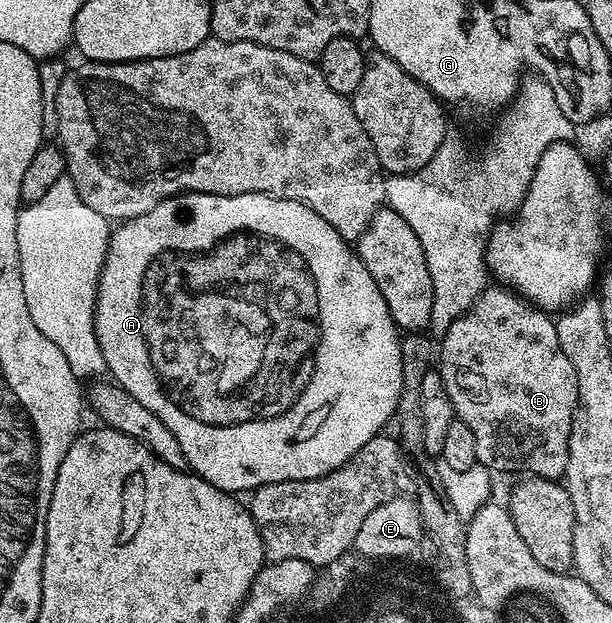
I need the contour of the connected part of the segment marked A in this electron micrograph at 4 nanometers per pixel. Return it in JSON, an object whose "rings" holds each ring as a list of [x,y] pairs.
{"rings":[[[189,192],[175,194],[173,198],[163,198],[154,208],[150,208],[150,212],[137,218],[127,219],[123,224],[117,226],[120,227],[117,230],[115,227],[111,231],[108,240],[106,260],[100,273],[100,283],[96,293],[94,328],[98,336],[98,344],[102,348],[102,356],[108,365],[107,373],[110,375],[111,381],[126,392],[130,392],[130,396],[134,396],[134,400],[138,400],[138,404],[150,408],[150,412],[154,412],[154,416],[158,416],[158,420],[162,420],[162,424],[166,424],[166,428],[170,428],[170,432],[174,432],[188,461],[187,469],[191,473],[214,484],[214,488],[229,492],[240,492],[236,490],[251,492],[257,490],[262,484],[274,484],[286,480],[314,480],[318,476],[326,476],[330,472],[334,472],[339,466],[351,460],[354,452],[358,452],[358,448],[362,448],[371,438],[377,437],[383,431],[386,422],[392,415],[395,415],[402,384],[401,331],[394,324],[394,320],[390,316],[390,308],[386,308],[386,300],[382,300],[382,292],[378,292],[378,284],[374,284],[374,276],[370,276],[370,272],[366,272],[366,264],[362,264],[360,255],[345,238],[338,236],[338,232],[334,232],[334,228],[330,228],[330,224],[326,224],[326,220],[322,220],[322,216],[318,216],[318,212],[314,212],[314,208],[310,208],[298,200],[286,200],[273,194],[259,194],[258,192],[235,194],[234,196]]]}

